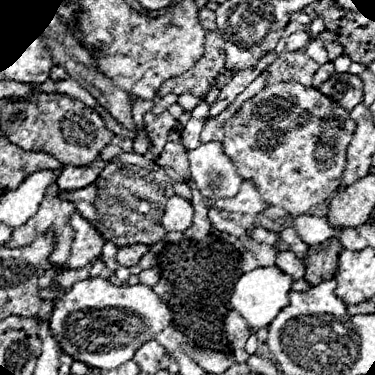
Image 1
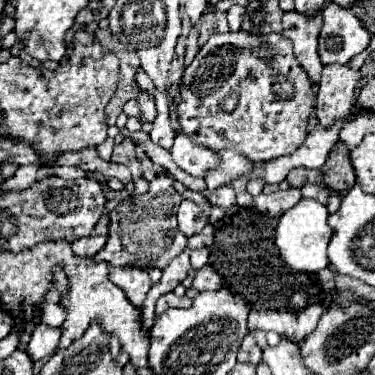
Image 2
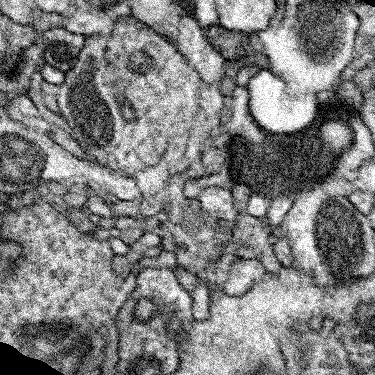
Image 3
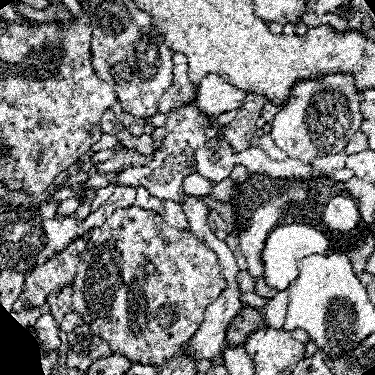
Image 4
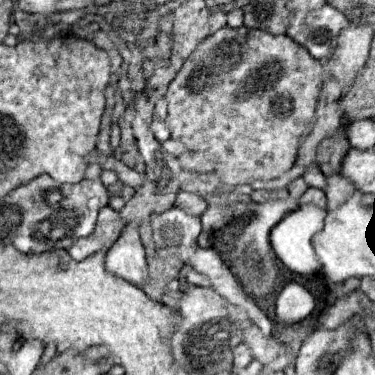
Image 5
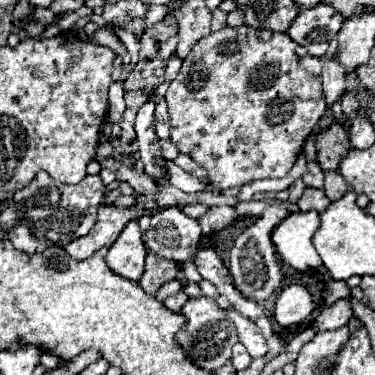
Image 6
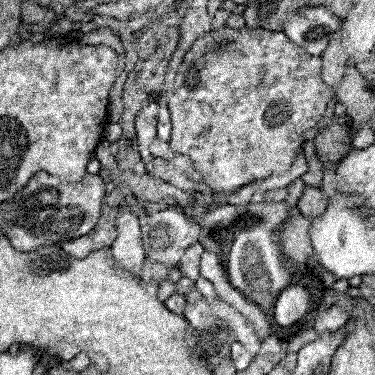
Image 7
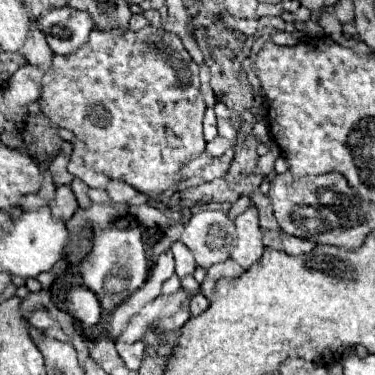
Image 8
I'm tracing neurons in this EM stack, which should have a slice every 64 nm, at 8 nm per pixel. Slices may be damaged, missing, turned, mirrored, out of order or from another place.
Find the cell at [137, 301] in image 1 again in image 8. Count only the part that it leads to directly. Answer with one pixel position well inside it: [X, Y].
[163, 337]

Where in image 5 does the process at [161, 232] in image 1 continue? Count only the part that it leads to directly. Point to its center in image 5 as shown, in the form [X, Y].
[158, 195]

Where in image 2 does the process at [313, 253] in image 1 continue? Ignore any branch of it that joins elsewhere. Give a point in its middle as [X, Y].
[339, 175]

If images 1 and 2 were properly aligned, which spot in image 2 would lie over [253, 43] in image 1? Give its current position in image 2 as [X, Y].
[160, 31]

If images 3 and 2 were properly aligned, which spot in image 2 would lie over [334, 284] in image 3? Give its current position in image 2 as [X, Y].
[160, 361]

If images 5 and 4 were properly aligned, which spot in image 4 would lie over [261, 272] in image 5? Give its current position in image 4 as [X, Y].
[298, 202]

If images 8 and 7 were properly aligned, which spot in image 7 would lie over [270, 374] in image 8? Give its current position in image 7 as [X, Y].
[104, 374]

